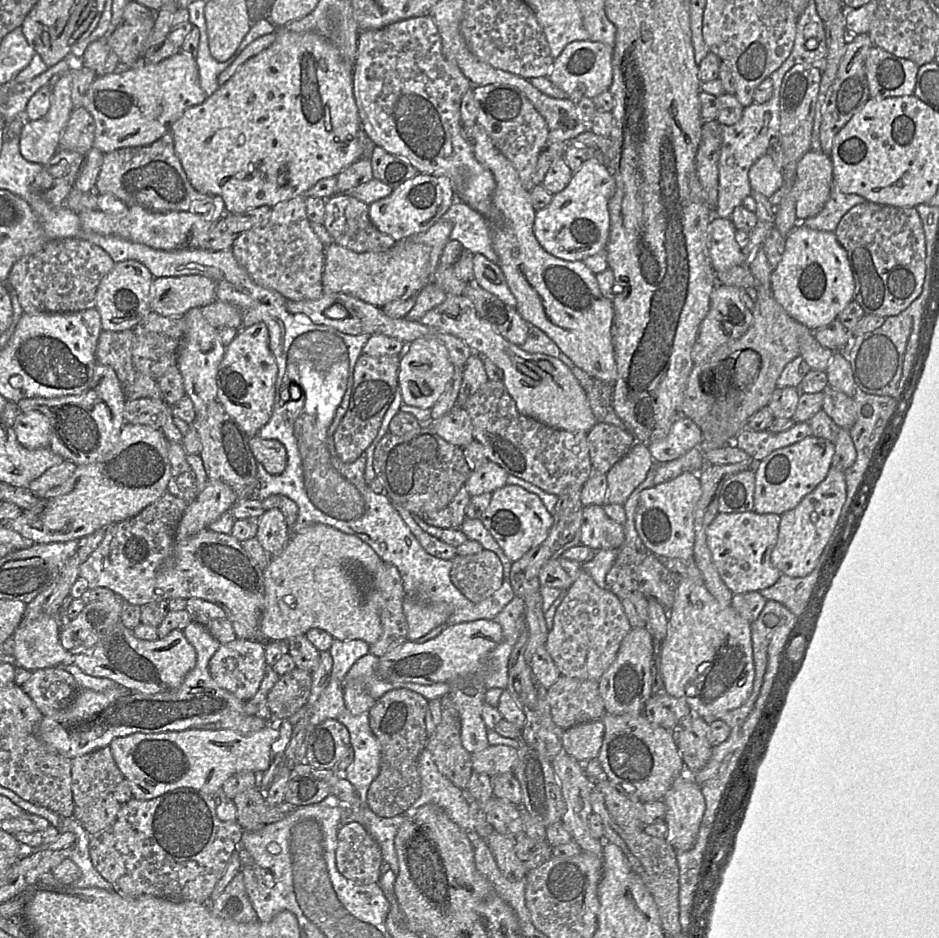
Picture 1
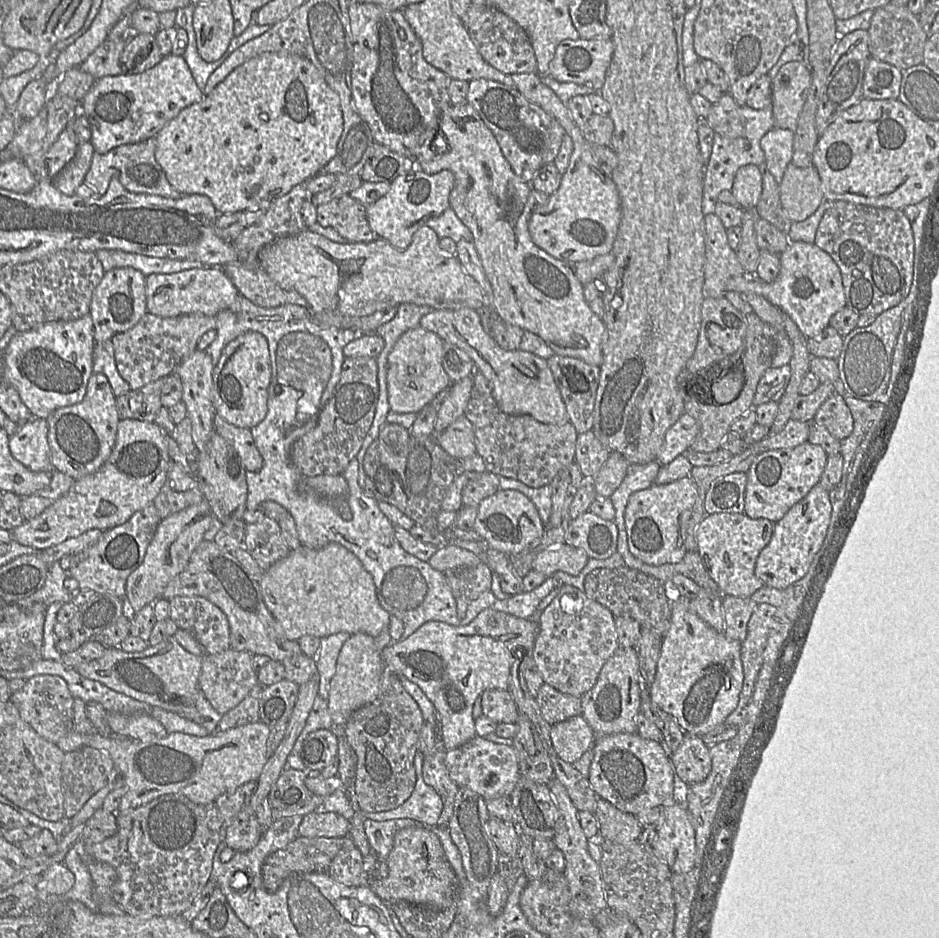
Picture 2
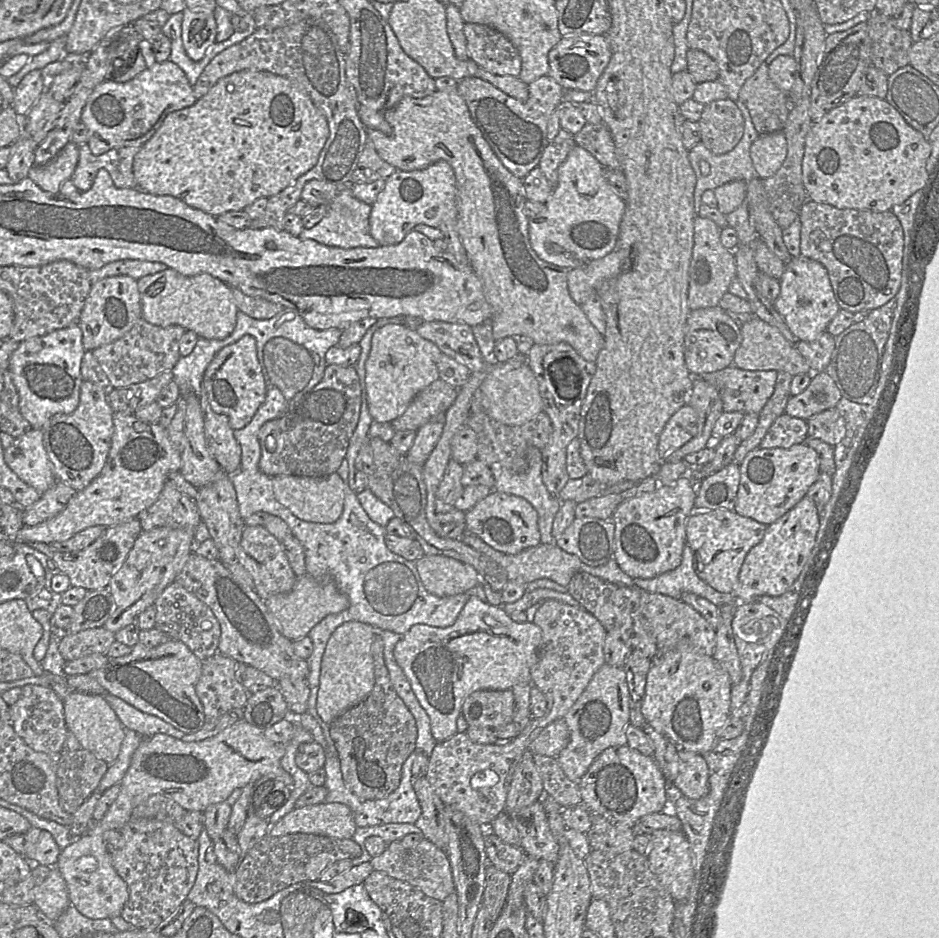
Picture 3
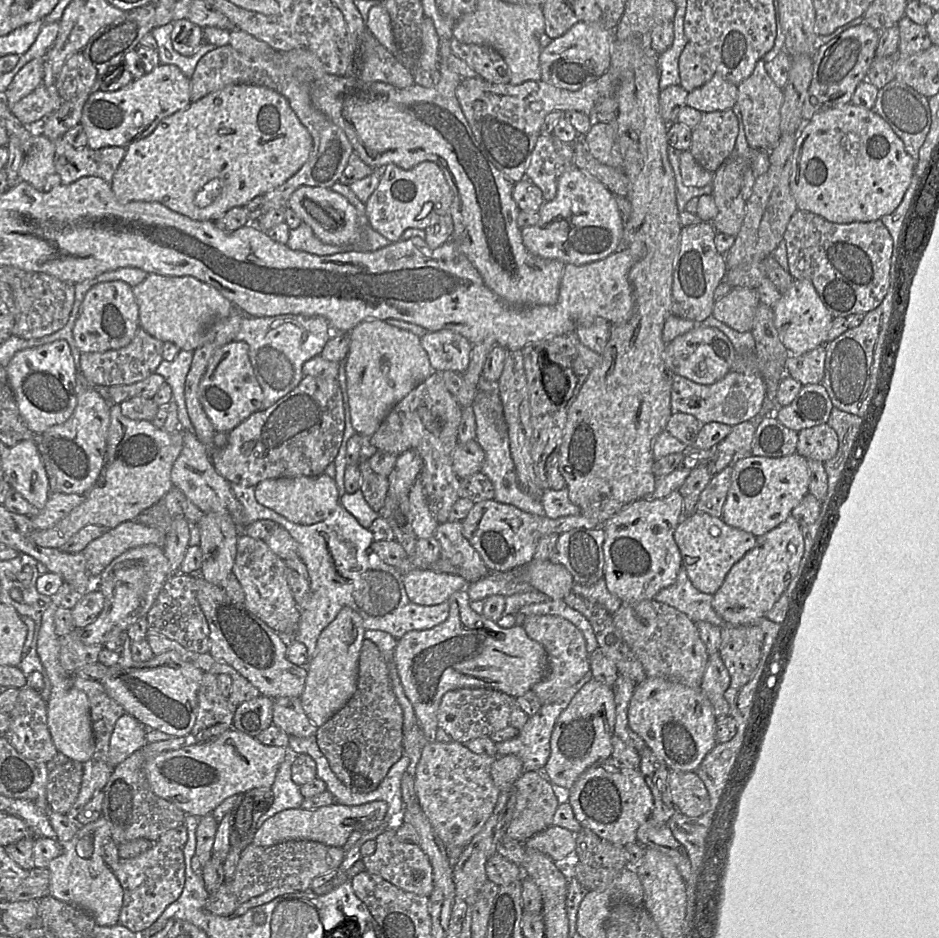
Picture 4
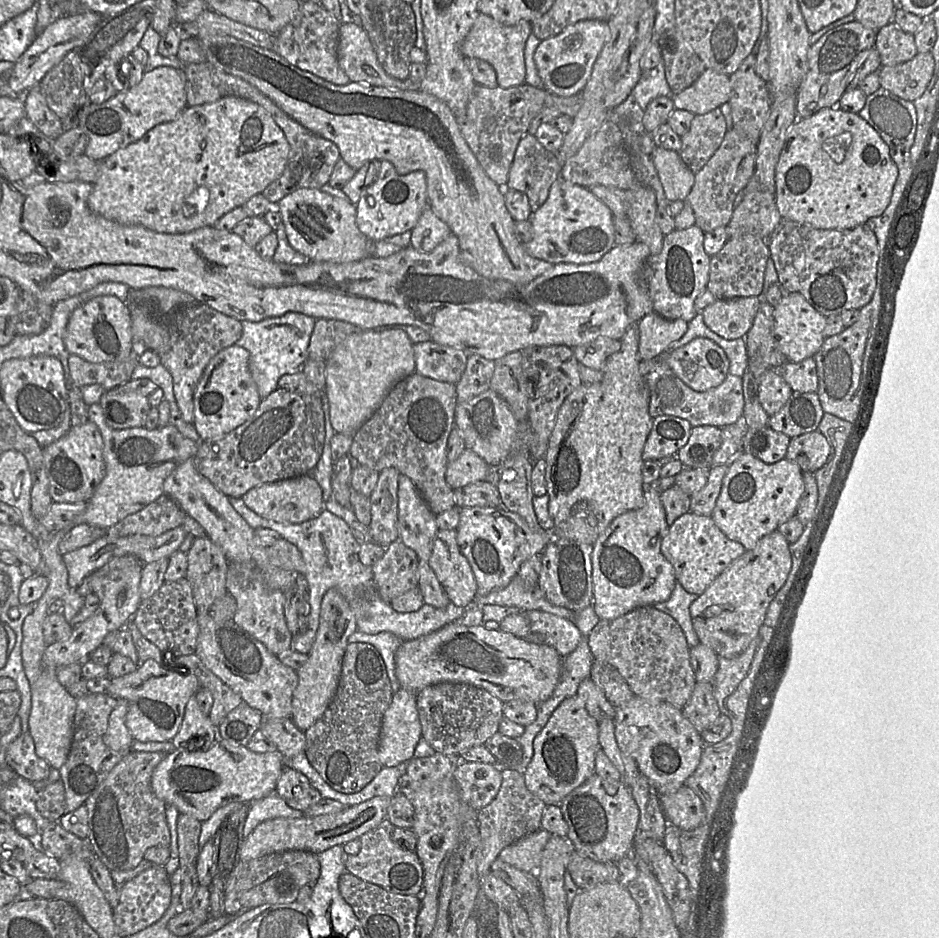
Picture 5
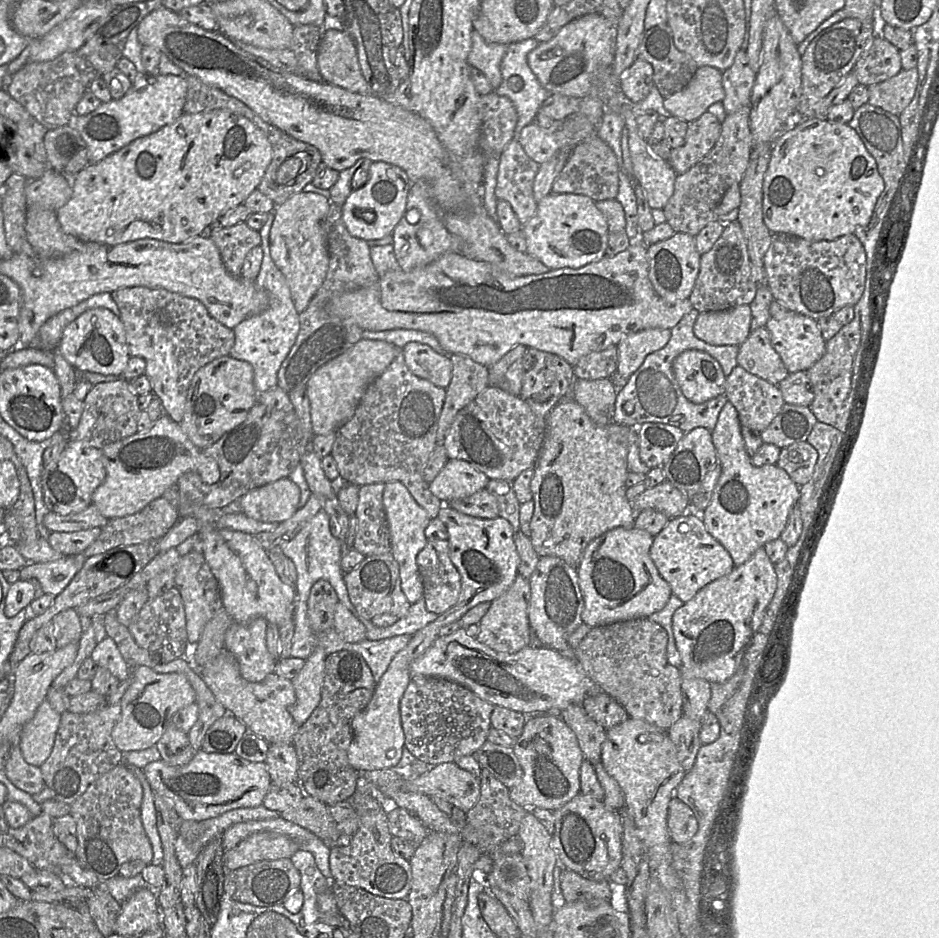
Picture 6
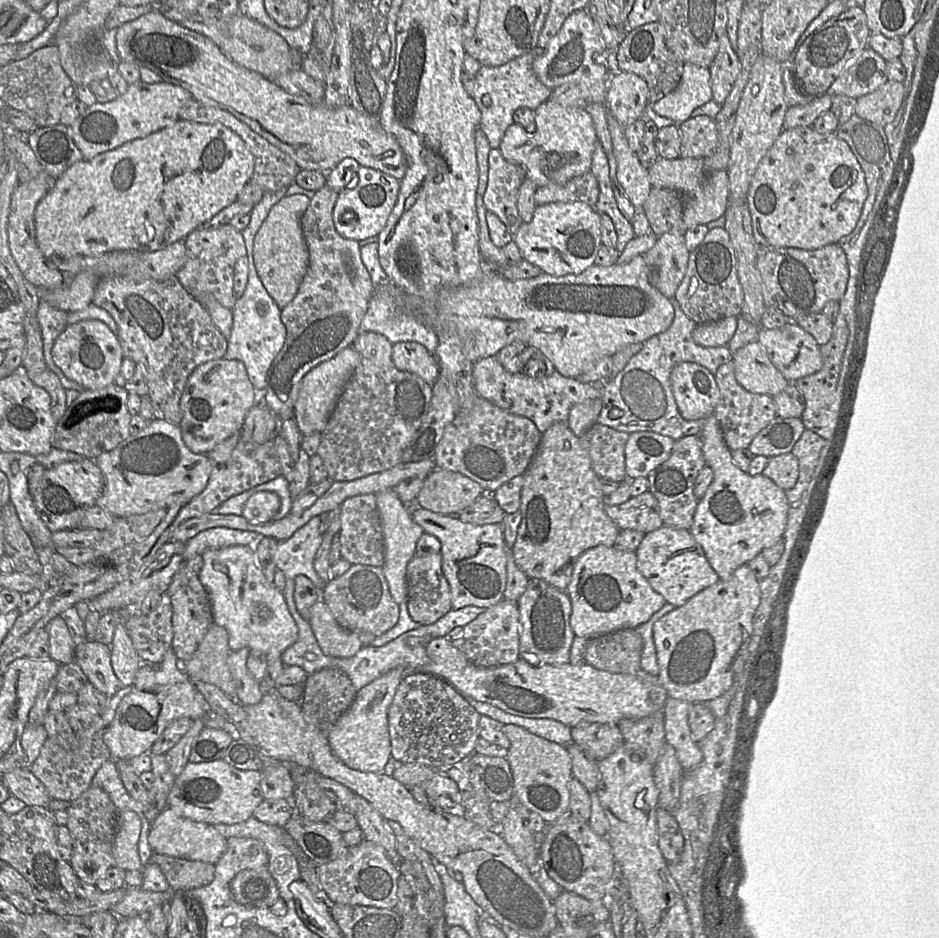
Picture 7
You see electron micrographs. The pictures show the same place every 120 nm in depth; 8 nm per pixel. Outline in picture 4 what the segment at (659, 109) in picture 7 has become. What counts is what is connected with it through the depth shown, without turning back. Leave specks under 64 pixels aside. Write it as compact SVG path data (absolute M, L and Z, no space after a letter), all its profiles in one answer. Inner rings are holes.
M718 73L688 93L686 104L702 113L731 109L737 101L737 86Z

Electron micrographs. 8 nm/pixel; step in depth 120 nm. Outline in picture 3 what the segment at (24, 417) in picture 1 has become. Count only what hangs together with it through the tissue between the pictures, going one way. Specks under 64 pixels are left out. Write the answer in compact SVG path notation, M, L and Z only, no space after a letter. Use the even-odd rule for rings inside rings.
M32 428L14 438L12 444L4 450L4 460L22 481L40 494L57 481L44 447L43 429Z

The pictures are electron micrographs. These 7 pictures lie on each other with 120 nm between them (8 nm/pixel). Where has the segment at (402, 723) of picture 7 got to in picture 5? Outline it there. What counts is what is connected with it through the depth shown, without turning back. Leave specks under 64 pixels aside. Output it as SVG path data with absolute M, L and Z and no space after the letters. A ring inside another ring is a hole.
M441 682L416 694L422 739L437 753L458 755L463 750L484 744L499 728L503 705L483 688L465 683Z

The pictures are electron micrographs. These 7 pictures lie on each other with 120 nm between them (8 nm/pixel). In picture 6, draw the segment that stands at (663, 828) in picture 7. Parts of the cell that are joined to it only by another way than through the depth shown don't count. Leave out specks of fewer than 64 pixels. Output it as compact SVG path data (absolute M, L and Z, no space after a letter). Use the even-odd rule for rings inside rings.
M676 797L669 802L667 827L671 841L678 844L689 841L698 829L693 811Z

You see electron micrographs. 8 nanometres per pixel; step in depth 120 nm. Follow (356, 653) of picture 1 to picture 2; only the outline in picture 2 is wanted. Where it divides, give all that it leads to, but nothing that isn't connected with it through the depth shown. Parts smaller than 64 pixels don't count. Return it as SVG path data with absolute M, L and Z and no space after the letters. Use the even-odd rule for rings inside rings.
M340 632L320 639L320 648L315 656L319 678L319 697L327 697L331 679L336 670L340 650L350 634Z

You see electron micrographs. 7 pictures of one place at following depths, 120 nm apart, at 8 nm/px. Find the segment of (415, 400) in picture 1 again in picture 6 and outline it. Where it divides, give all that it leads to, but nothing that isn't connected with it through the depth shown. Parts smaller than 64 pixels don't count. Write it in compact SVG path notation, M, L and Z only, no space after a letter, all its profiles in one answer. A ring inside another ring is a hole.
M361 339L343 354L321 366L305 386L310 404L311 432L314 436L336 432L355 413L367 387L379 377L398 356L401 349L394 344L381 340Z

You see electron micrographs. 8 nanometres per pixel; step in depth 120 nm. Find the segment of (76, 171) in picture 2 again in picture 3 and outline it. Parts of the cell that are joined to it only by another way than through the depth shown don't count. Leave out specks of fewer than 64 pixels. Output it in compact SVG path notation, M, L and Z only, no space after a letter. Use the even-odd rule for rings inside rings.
M69 142L48 163L35 165L28 172L28 178L43 191L60 193L63 182L70 180L79 160L79 145Z

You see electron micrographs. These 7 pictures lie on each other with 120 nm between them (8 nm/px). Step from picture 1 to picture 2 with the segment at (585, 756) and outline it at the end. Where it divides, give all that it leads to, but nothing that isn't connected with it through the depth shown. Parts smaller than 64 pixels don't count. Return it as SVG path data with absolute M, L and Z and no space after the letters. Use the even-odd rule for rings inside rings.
M581 715L552 725L549 736L557 756L570 764L580 759L596 742L592 728Z

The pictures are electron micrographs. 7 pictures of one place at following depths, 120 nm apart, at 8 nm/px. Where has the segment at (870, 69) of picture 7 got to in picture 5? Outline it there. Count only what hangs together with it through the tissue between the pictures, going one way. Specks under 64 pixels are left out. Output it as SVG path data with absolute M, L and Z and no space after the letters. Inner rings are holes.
M890 22L877 31L874 48L879 52L882 66L893 66L906 62L918 54L914 35L904 32L893 22Z

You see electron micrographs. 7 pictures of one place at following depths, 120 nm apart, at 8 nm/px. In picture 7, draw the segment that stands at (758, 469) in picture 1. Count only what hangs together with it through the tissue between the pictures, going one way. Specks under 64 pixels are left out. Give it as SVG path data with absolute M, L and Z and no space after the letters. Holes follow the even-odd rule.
M714 414L705 419L699 435L706 465L712 468L714 478L704 496L698 500L689 531L702 547L719 579L727 580L738 567L754 559L764 549L783 541L788 520L788 500L785 490L770 478L762 474L751 476L735 465L732 451L725 443Z

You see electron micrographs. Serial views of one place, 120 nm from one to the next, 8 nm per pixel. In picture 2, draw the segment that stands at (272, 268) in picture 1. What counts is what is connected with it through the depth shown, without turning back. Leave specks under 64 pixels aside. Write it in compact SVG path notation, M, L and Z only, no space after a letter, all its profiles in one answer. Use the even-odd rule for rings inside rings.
M308 180L295 185L287 194L271 202L266 213L254 224L246 226L233 242L238 253L238 260L224 266L226 275L231 279L238 293L253 304L273 308L285 304L308 308L306 299L296 291L286 290L276 284L260 267L257 260L258 252L274 240L295 235L307 229L301 217L301 206L309 198L307 192Z

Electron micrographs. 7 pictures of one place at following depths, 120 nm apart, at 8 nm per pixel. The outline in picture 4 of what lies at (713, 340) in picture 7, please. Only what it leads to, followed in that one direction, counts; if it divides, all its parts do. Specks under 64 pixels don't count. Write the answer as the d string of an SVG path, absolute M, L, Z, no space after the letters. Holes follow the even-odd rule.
M734 287L715 301L712 316L737 331L751 331L758 304L756 289Z

